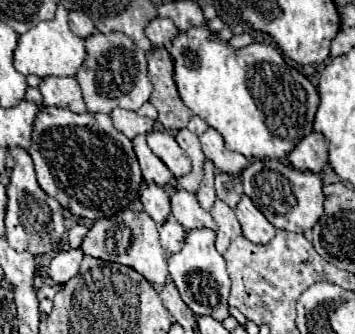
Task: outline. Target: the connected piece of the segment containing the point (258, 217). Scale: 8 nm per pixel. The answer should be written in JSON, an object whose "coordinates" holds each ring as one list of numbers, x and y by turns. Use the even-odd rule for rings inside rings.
{"coordinates":[[242,196,240,204,236,206,236,218,242,226,244,238,254,244,268,244,276,236,276,228,264,218,264,214,252,204,248,196]]}

